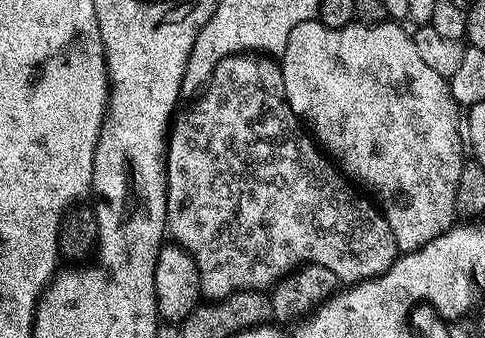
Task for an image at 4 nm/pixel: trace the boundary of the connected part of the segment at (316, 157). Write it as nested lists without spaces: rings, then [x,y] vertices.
[[[238,54],[224,56],[215,66],[209,83],[200,89],[193,109],[185,116],[181,126],[172,131],[167,140],[165,153],[165,181],[167,182],[167,214],[165,223],[172,243],[191,254],[199,272],[201,294],[206,301],[222,300],[236,292],[260,292],[269,290],[285,279],[290,272],[307,264],[327,266],[342,285],[352,286],[362,280],[381,276],[398,258],[395,234],[385,220],[385,213],[372,199],[360,196],[362,193],[338,169],[334,161],[315,143],[314,137],[303,127],[302,121],[291,110],[283,90],[283,74],[280,63],[265,54]]]

